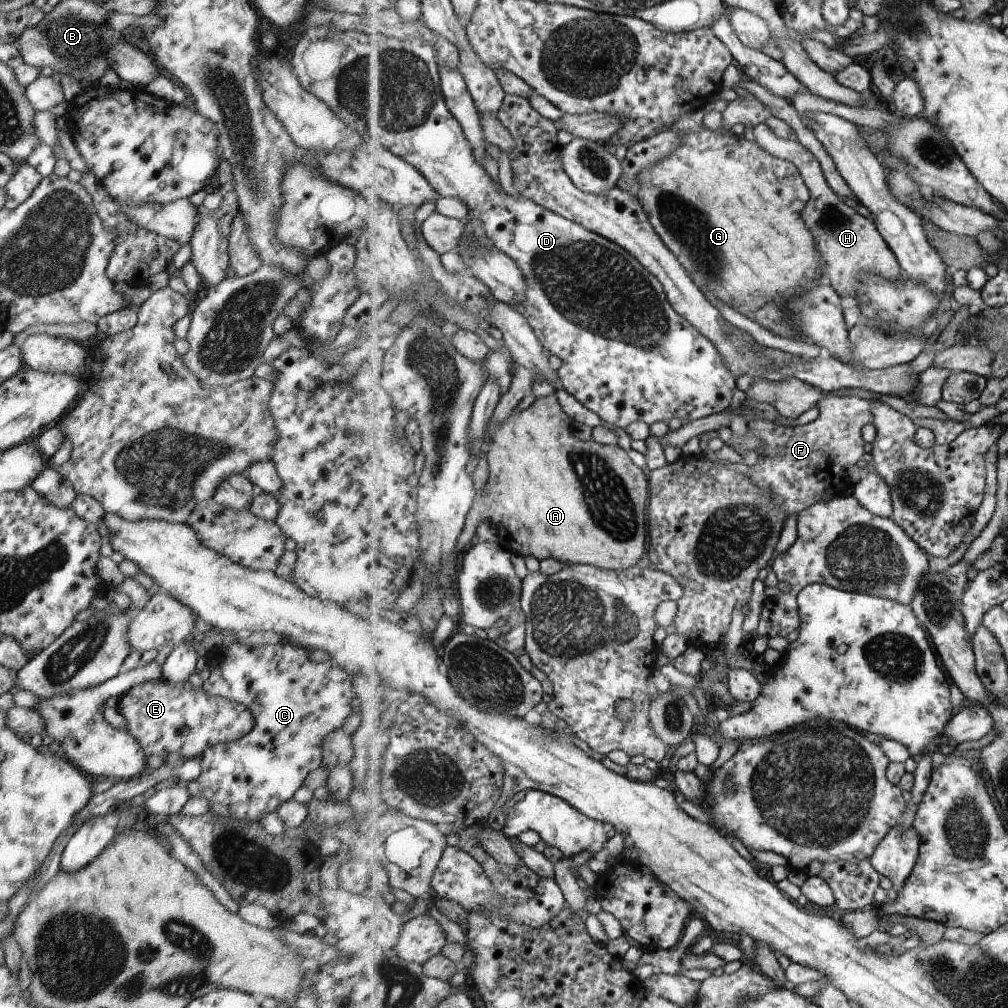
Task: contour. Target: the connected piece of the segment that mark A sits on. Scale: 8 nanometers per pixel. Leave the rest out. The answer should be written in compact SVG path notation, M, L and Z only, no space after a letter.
M555 393L547 397L539 397L529 407L519 412L512 412L500 425L490 430L490 444L486 444L485 454L489 468L489 478L485 486L480 489L480 493L475 494L473 498L473 512L467 512L467 520L465 520L465 532L461 536L461 548L465 548L465 544L476 541L478 526L483 520L491 521L508 542L510 550L521 556L533 556L538 561L545 558L554 558L559 562L563 562L565 568L567 565L584 564L587 566L599 567L600 569L629 569L637 564L643 554L647 552L647 502L650 502L651 488L650 480L647 480L647 474L635 465L631 460L629 453L625 452L621 446L603 445L595 442L593 439L588 441L579 440L574 436L575 422L569 418Z

